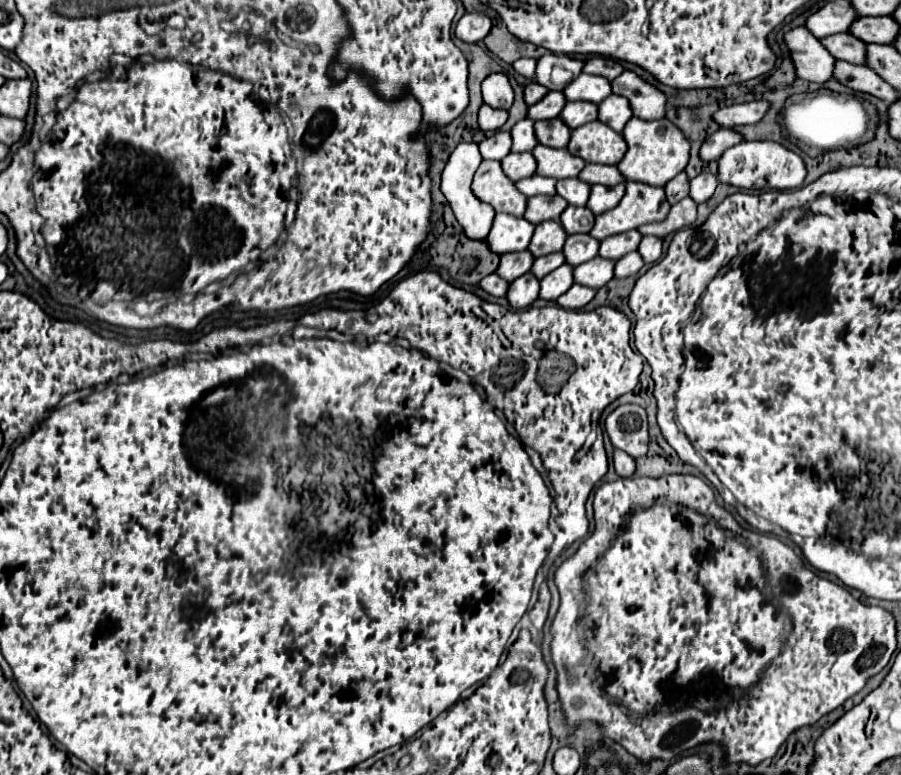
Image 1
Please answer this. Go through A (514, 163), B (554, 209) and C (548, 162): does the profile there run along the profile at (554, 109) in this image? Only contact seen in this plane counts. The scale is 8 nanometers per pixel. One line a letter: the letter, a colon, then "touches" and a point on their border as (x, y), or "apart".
A: apart
B: apart
C: apart

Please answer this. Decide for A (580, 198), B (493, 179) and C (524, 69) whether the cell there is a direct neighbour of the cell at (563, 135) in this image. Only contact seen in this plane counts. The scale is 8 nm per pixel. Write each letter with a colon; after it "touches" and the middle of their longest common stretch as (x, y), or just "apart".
A: apart
B: apart
C: apart

